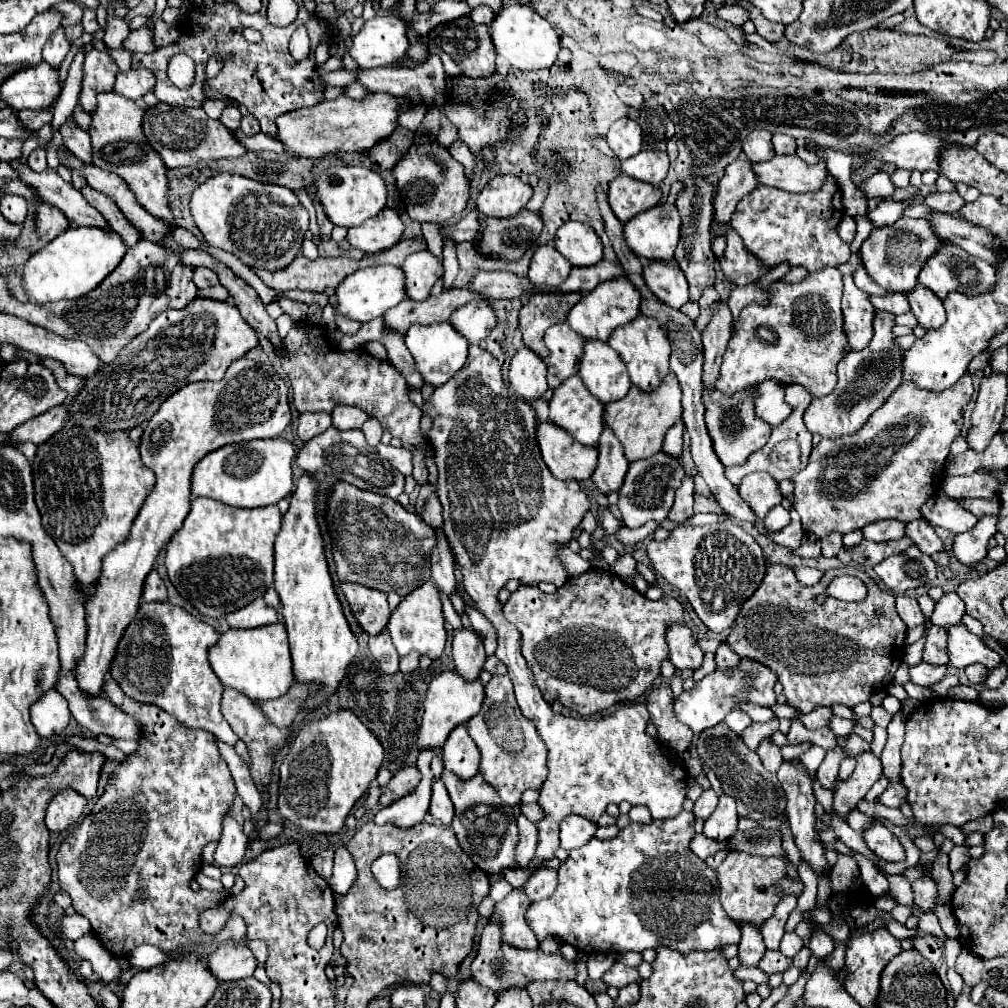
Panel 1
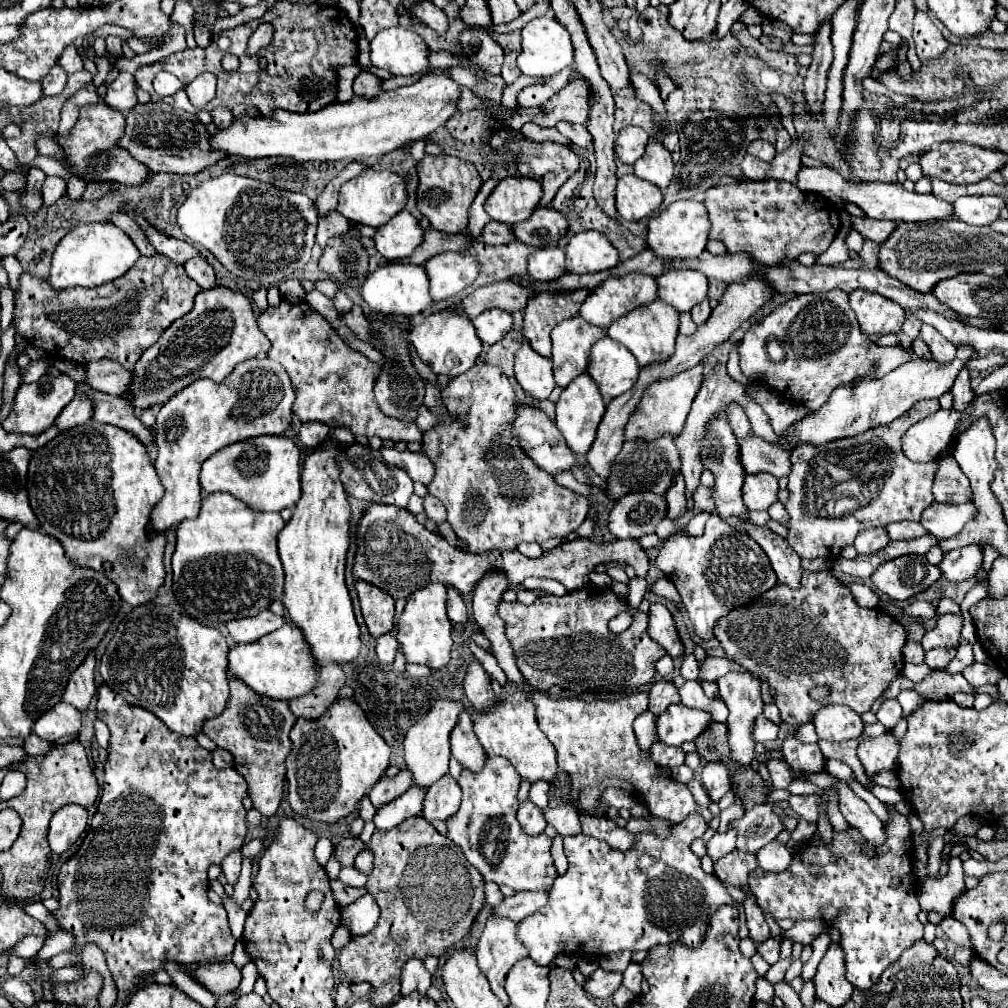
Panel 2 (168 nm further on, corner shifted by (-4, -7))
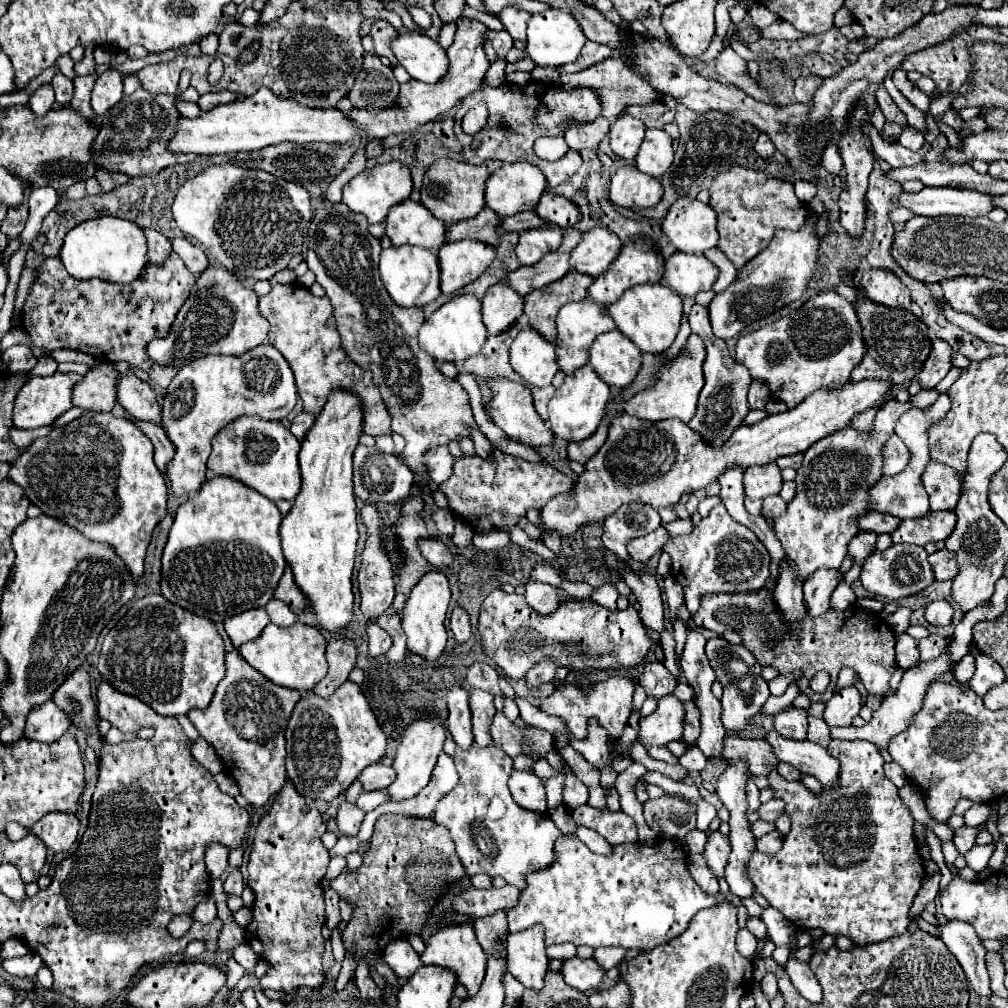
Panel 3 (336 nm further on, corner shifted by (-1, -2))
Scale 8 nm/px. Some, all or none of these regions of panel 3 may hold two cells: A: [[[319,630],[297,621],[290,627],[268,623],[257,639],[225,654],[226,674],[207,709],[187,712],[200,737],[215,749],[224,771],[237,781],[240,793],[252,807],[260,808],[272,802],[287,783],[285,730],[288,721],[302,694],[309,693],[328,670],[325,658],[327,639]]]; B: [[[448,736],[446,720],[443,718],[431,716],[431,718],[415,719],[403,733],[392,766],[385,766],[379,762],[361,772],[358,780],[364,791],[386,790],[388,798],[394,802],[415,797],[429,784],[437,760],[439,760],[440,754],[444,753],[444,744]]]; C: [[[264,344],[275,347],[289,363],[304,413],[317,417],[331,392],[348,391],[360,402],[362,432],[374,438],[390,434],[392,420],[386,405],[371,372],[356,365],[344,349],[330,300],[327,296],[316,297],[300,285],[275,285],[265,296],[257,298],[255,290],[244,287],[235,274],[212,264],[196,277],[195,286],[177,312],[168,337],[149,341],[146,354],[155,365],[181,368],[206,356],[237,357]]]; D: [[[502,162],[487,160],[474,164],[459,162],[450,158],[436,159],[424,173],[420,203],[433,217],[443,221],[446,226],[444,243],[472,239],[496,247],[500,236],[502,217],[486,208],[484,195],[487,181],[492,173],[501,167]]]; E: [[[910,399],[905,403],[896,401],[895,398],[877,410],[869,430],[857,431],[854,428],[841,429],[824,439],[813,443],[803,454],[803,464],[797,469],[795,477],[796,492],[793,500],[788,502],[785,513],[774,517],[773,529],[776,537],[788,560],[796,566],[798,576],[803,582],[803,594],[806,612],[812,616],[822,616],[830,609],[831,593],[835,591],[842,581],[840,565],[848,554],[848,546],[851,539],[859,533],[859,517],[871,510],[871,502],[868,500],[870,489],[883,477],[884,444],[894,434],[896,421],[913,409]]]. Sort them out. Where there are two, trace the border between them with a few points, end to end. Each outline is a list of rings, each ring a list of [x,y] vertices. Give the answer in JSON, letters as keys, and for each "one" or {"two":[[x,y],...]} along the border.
{"A":{"two":[[235,650],[244,660],[273,683],[294,688],[302,693]]},"B":{"two":[[392,766],[395,771],[395,778],[386,789]]},"C":{"two":[[258,298],[257,310],[269,325],[267,333],[268,343]]},"D":{"two":[[485,208],[469,219],[452,222],[446,226]]},"E":{"two":[[837,568],[817,568],[804,580]]}}

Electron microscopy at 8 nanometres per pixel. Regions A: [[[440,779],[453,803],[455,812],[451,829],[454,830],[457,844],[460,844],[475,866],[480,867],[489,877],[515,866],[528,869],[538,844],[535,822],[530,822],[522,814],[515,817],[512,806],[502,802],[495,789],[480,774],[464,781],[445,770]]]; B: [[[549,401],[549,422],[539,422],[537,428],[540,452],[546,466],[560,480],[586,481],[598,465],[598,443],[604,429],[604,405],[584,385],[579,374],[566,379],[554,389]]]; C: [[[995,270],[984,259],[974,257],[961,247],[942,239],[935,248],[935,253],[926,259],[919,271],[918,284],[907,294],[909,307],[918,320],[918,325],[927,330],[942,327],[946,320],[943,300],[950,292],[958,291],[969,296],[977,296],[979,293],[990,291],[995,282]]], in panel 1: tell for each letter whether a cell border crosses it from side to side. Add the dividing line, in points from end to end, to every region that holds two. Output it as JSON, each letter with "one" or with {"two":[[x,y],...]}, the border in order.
{"A":{"two":[[517,817],[518,840],[514,847],[515,865]]},"B":{"two":[[548,422],[556,424],[583,444],[596,447]]},"C":{"two":[[918,282],[925,284],[942,300]]}}

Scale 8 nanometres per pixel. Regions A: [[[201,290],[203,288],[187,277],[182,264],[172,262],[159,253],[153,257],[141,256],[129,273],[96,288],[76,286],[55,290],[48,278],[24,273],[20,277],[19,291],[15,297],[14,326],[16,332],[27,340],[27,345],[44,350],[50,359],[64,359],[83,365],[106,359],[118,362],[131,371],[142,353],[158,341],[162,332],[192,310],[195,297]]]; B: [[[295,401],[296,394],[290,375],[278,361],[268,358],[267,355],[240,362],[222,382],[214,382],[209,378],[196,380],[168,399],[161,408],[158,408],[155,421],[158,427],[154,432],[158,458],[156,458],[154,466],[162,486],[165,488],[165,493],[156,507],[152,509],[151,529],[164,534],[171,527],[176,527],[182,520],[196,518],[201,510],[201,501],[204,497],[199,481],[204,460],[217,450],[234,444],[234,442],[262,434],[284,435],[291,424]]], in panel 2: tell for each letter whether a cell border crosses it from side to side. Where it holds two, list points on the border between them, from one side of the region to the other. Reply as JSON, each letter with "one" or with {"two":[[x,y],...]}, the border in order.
{"A":"one","B":"one"}

